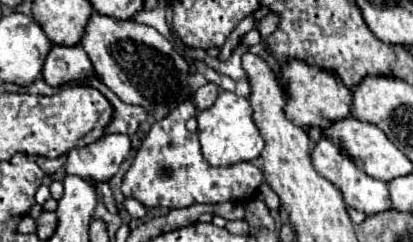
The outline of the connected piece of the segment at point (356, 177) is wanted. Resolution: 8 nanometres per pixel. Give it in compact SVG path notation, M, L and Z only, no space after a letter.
M323 137L315 145L315 149L311 153L311 159L313 159L313 165L315 165L317 173L323 175L325 179L329 179L343 193L343 199L349 207L353 207L357 211L363 211L367 215L375 215L375 213L391 209L387 183L383 183L379 179L373 179L367 173L363 173L363 169L359 169L355 165L355 161L351 161L351 157L347 157L347 153L343 153L343 149L339 149L339 145L335 145L331 139Z

